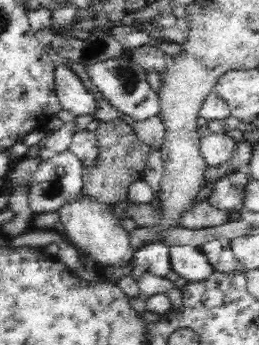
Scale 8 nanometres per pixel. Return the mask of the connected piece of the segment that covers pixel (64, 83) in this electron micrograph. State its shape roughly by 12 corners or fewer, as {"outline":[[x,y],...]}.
{"outline":[[53,65],[64,111],[94,115],[96,99],[70,67]]}

